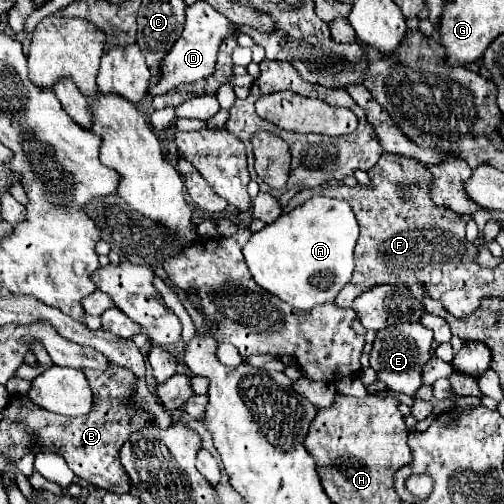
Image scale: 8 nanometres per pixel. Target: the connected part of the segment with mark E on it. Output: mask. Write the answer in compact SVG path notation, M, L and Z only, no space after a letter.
M402 323L390 329L378 331L374 349L370 353L370 365L378 371L378 379L392 391L406 393L414 399L414 391L422 385L420 367L430 359L432 333L420 323Z

